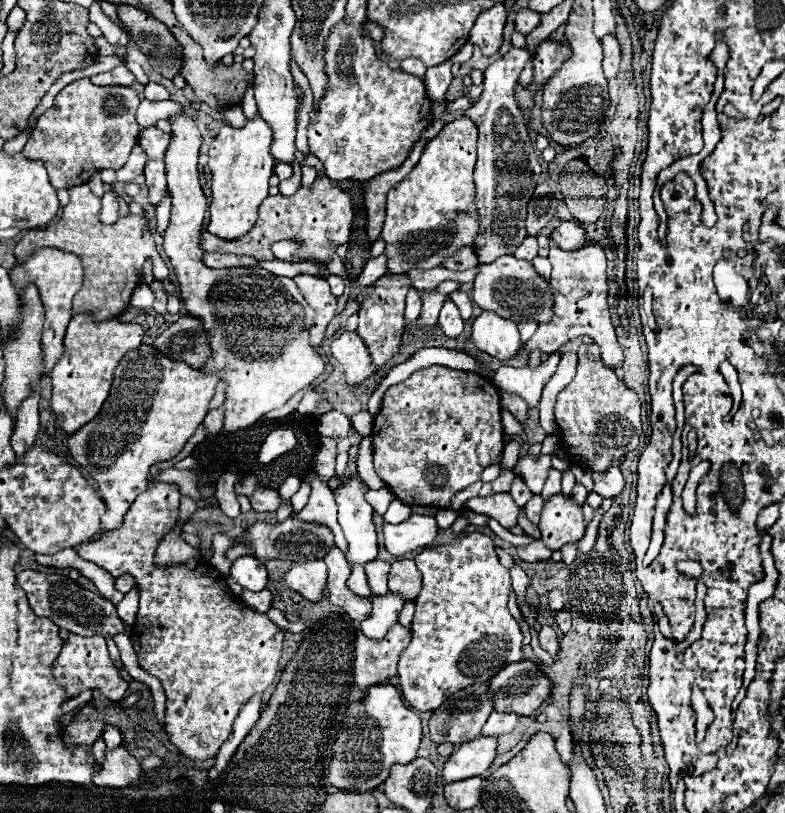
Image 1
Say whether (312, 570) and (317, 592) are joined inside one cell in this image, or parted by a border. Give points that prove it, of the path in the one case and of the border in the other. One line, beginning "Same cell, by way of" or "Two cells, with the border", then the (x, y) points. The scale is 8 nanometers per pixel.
Same cell, by way of (316, 581)

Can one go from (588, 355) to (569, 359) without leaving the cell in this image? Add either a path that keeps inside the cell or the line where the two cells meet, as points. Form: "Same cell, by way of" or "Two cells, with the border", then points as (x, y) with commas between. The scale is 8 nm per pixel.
Two cells, with the border (558, 431), (554, 416), (555, 401), (557, 395), (575, 378), (578, 365), (577, 352)

